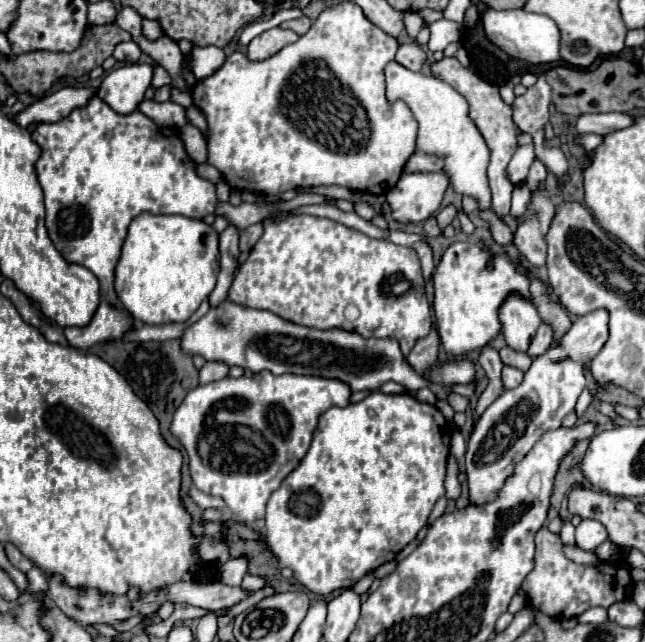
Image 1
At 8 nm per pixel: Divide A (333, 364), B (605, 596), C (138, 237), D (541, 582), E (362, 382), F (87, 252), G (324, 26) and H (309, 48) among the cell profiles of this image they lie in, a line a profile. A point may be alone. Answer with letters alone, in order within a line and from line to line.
A E
B D
C
F
G H

